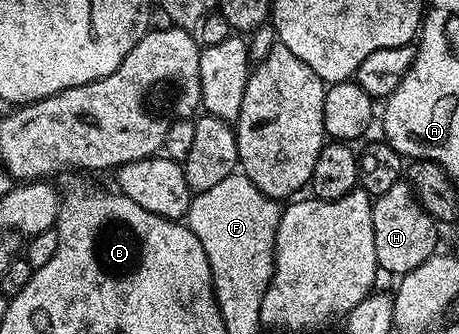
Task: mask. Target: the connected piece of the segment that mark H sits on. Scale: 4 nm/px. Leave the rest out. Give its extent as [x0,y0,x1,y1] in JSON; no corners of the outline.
[372,182,437,278]

